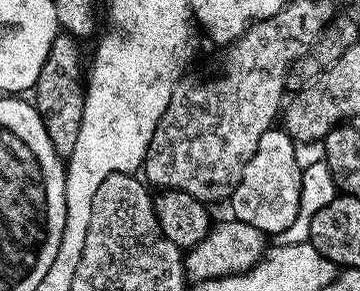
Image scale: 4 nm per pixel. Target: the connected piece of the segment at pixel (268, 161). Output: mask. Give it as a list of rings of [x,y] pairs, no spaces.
[[[273,129],[267,131],[258,143],[258,149],[254,157],[246,165],[242,173],[242,181],[237,185],[235,191],[230,196],[232,211],[235,222],[254,225],[265,237],[280,235],[283,231],[288,231],[296,223],[296,218],[300,215],[300,194],[304,191],[304,175],[300,172],[300,159],[296,156],[297,144],[291,135],[283,129]]]

